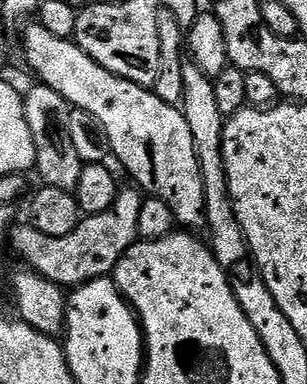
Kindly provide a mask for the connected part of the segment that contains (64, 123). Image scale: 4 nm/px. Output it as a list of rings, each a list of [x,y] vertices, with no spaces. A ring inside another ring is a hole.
[[[36,83],[34,87],[23,96],[25,122],[29,122],[29,134],[33,134],[33,146],[37,150],[34,171],[39,172],[40,178],[43,179],[42,183],[46,187],[74,192],[77,182],[81,182],[84,163],[69,138],[71,103],[61,98],[61,94],[57,94],[57,90],[49,86]]]

